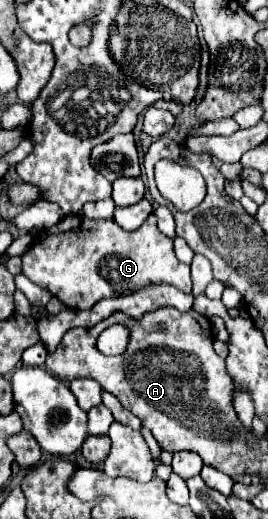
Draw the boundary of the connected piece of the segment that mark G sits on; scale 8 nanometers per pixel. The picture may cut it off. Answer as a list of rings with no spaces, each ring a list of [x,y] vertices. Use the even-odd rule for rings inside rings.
[[[82,214],[64,216],[58,224],[54,224],[48,230],[42,230],[28,254],[22,256],[22,272],[40,288],[48,290],[52,296],[56,296],[64,306],[72,310],[90,310],[98,300],[102,298],[116,298],[132,294],[148,284],[170,284],[184,294],[190,294],[192,280],[190,280],[190,266],[182,264],[174,256],[172,238],[164,236],[156,226],[156,216],[150,214],[148,220],[134,232],[122,230],[114,220],[90,220]]]

